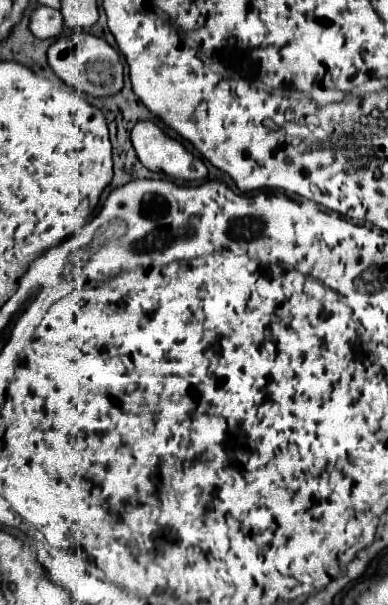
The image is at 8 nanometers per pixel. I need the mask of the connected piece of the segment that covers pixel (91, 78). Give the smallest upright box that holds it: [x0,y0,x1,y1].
[48,31,124,97]

